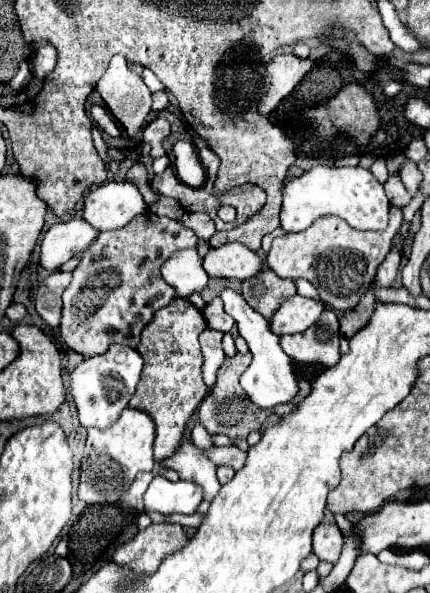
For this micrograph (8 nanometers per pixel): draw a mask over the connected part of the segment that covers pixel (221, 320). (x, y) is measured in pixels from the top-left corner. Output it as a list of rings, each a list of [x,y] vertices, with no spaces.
[[[215,297],[209,305],[205,305],[203,313],[205,313],[211,329],[219,329],[219,331],[227,333],[227,331],[231,331],[231,327],[235,325],[235,321],[233,321],[233,319],[225,313],[225,309],[221,307],[221,299],[219,299],[219,297]]]

